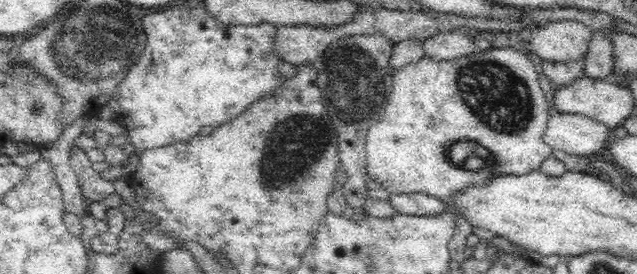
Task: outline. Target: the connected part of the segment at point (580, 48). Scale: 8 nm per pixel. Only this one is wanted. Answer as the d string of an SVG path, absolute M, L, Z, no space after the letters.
M561 21L546 24L531 32L532 51L544 62L578 62L590 50L594 32L580 22Z

